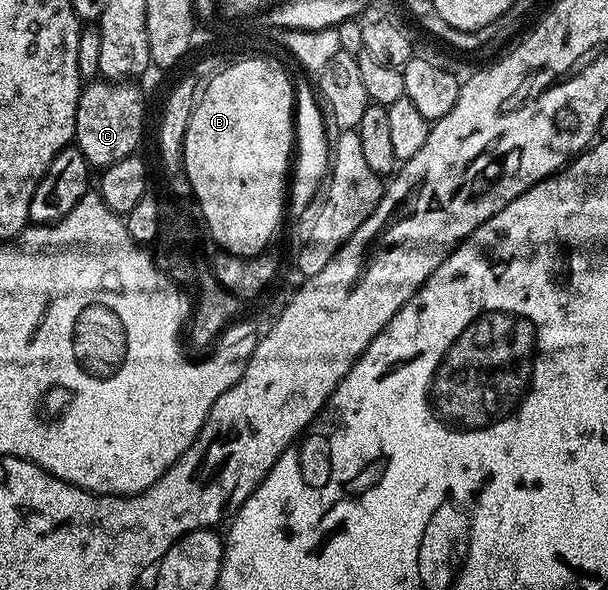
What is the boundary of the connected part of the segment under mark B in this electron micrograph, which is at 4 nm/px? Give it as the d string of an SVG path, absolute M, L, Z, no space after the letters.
M248 62L246 65L233 65L232 68L230 68L230 73L222 73L222 77L219 81L214 81L213 87L210 88L210 90L207 91L206 94L204 94L202 97L197 98L197 102L194 106L194 109L190 113L190 121L187 123L185 128L185 142L184 142L184 148L188 151L188 160L190 161L190 177L192 179L191 183L193 185L198 185L198 194L193 196L193 200L197 201L198 205L202 210L204 211L204 219L208 223L208 227L210 228L210 234L214 237L215 242L225 252L228 253L234 253L236 256L240 257L255 257L258 254L262 253L263 250L267 248L271 243L269 243L270 240L274 237L274 232L278 229L278 224L282 221L282 205L284 209L284 202L287 200L288 197L288 174L291 172L292 169L292 154L295 152L295 132L294 132L294 118L295 118L295 92L294 87L292 84L292 77L289 72L287 72L286 69L281 71L280 73L273 73L273 70L270 69L272 65L265 65L263 62Z

